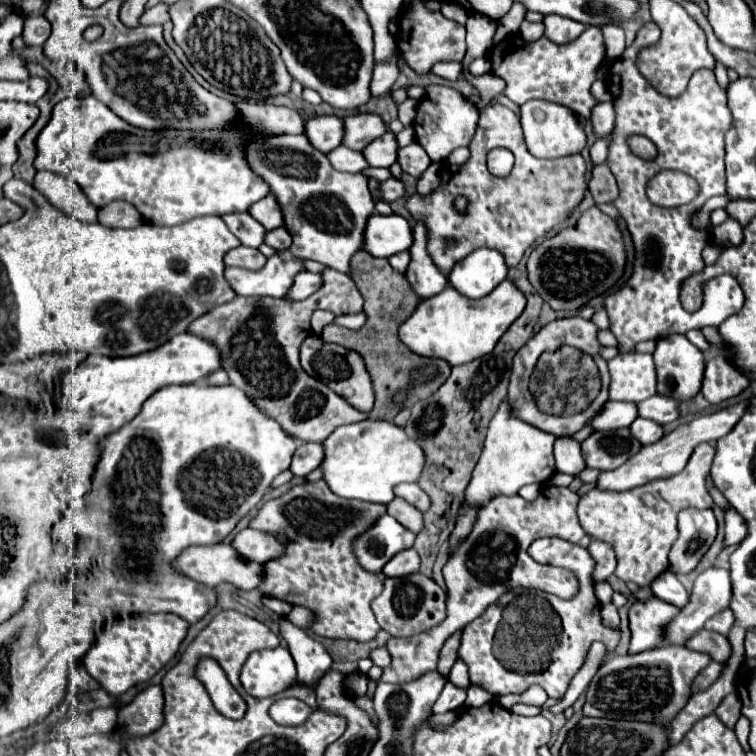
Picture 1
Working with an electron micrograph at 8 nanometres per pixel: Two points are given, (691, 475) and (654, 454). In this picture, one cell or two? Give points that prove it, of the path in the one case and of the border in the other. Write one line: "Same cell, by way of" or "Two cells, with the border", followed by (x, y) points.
Two cells, with the border (596, 486), (604, 490), (626, 491), (640, 487), (645, 483), (650, 483), (655, 479), (674, 477), (687, 466), (697, 445), (708, 442), (715, 443)

